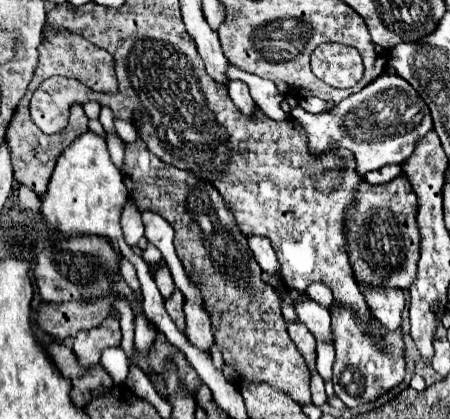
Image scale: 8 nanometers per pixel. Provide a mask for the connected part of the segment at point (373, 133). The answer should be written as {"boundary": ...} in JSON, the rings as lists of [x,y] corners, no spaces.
{"boundary":[[[382,72],[372,84],[334,104],[332,110],[310,114],[296,106],[290,116],[304,128],[308,152],[312,156],[320,158],[330,150],[348,148],[356,158],[360,178],[382,166],[402,164],[416,148],[416,140],[432,130],[430,110],[420,94],[404,78],[388,72]]]}

